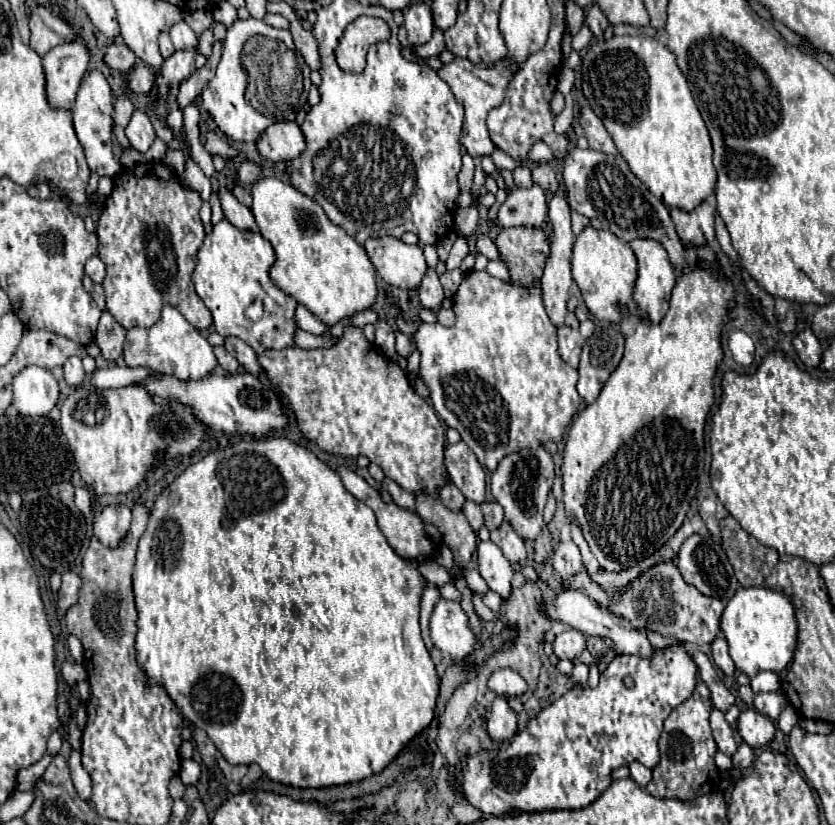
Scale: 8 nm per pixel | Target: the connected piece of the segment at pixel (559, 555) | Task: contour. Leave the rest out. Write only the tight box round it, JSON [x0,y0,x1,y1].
[551,541,581,581]

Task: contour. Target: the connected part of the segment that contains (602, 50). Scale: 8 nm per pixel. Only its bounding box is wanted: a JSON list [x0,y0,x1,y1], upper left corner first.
[581,35,717,209]

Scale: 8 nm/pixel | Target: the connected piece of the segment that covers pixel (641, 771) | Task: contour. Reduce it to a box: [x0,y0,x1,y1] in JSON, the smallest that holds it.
[629,761,653,787]

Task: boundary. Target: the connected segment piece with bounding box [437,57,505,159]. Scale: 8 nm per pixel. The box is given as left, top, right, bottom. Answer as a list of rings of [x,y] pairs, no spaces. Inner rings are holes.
[[[455,57],[451,63],[443,65],[437,73],[451,87],[457,103],[461,103],[465,107],[465,119],[463,119],[463,131],[461,131],[459,143],[467,149],[467,153],[473,159],[477,159],[483,155],[491,155],[495,151],[495,145],[489,139],[489,133],[485,127],[485,119],[493,107],[499,107],[503,103],[505,93],[499,93],[499,89],[495,89],[495,85],[491,85],[491,81],[483,81],[483,77],[475,77],[475,73],[471,73],[471,69],[475,69],[475,63],[471,63],[469,59]]]

